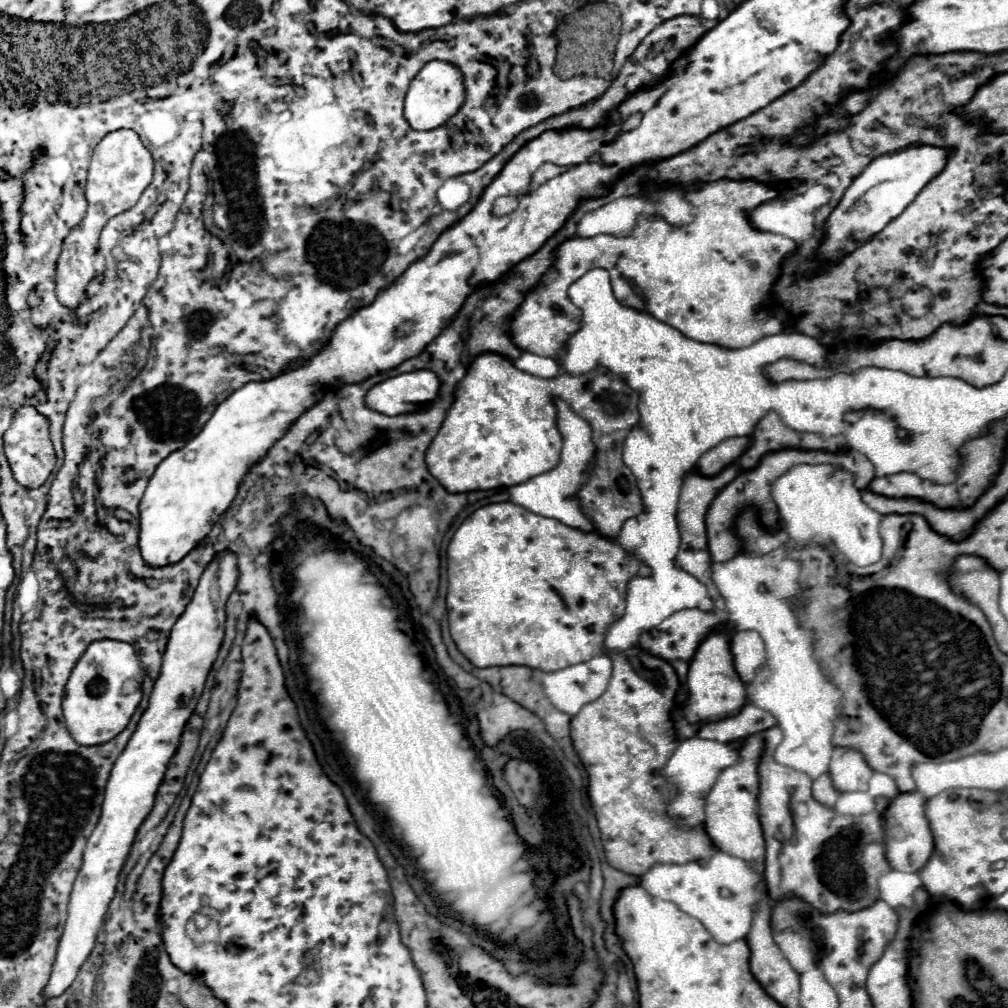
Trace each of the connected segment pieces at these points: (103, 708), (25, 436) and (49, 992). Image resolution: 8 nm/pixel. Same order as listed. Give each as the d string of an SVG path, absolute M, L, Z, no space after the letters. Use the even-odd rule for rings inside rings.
M96 640L80 656L66 684L62 710L66 728L82 746L104 744L118 736L142 700L142 664L128 642Z
M24 406L16 412L10 428L4 432L4 452L12 468L14 480L24 488L38 488L46 482L56 464L56 454L48 436L48 422L32 406Z
M220 552L200 576L200 584L182 612L182 616L172 626L160 676L150 694L150 704L142 714L136 732L128 740L124 752L114 762L110 772L100 820L88 838L84 848L84 862L74 882L70 902L68 902L68 920L64 934L58 942L58 954L54 960L52 976L44 988L46 996L60 996L76 978L80 966L90 956L96 934L102 928L108 904L116 894L116 884L120 870L126 862L126 856L132 848L140 824L152 812L158 786L166 774L166 768L180 746L180 736L188 718L192 716L196 702L204 690L204 682L212 664L216 662L224 626L226 626L226 602L238 584L238 560L234 552Z

